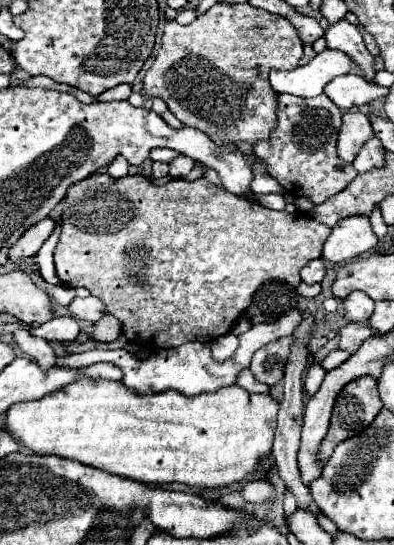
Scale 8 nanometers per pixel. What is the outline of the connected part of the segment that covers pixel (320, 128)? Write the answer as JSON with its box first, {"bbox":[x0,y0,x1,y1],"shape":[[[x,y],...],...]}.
{"bbox":[254,95,358,203],"shape":[[[280,95],[278,97],[278,127],[272,131],[270,141],[256,143],[254,155],[268,165],[268,173],[292,195],[310,197],[314,203],[324,203],[328,197],[340,193],[348,187],[348,183],[358,175],[352,163],[344,163],[336,153],[336,137],[342,127],[342,111],[328,99],[328,95],[318,95],[312,99],[300,99],[296,95]]]}

